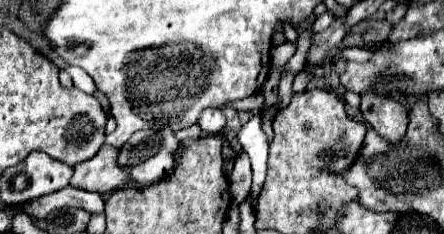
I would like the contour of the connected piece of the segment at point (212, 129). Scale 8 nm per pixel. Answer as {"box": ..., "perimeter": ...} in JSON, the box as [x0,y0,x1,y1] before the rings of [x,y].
{"box":[198,109,224,135],"perimeter":[[[204,109],[200,119],[198,119],[198,125],[204,133],[210,133],[210,135],[218,135],[222,129],[224,129],[224,115],[220,109]]]}

